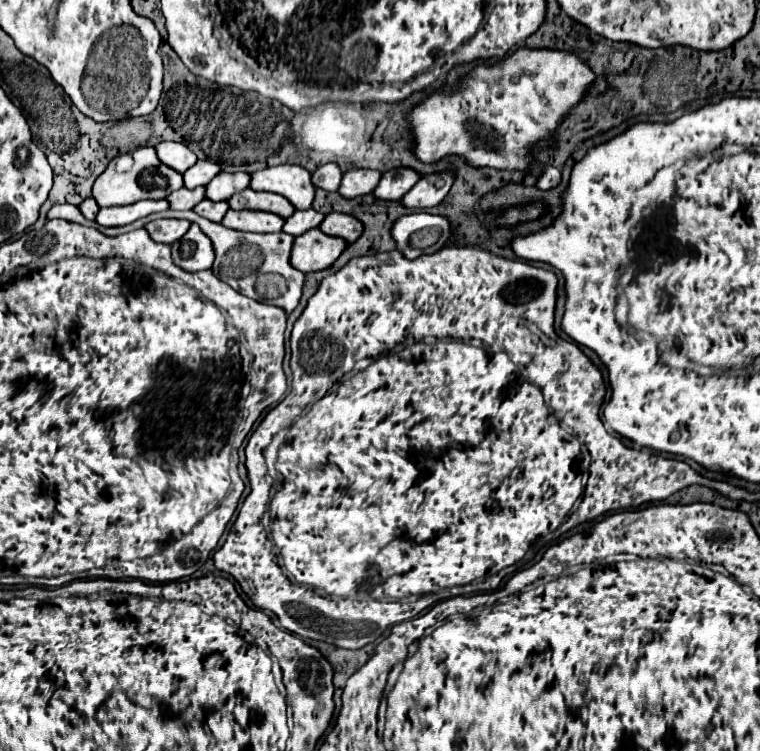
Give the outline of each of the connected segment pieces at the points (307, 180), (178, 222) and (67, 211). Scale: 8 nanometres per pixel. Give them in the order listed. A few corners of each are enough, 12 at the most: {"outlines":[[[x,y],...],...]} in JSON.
{"outlines":[[[300,165],[252,173],[250,189],[312,207],[312,173]],[[156,219],[146,225],[154,241],[172,245],[192,223]],[[70,203],[54,205],[48,219],[68,219],[94,227],[92,221]]]}

